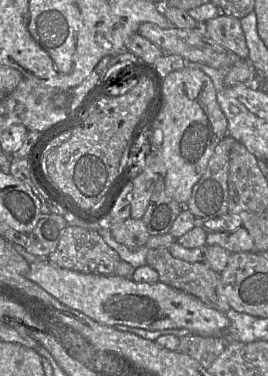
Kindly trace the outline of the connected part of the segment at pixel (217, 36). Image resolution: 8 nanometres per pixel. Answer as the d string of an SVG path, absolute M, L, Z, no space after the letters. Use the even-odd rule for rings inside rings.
M218 16L206 22L207 37L220 46L234 52L242 60L248 60L249 49L240 19Z

